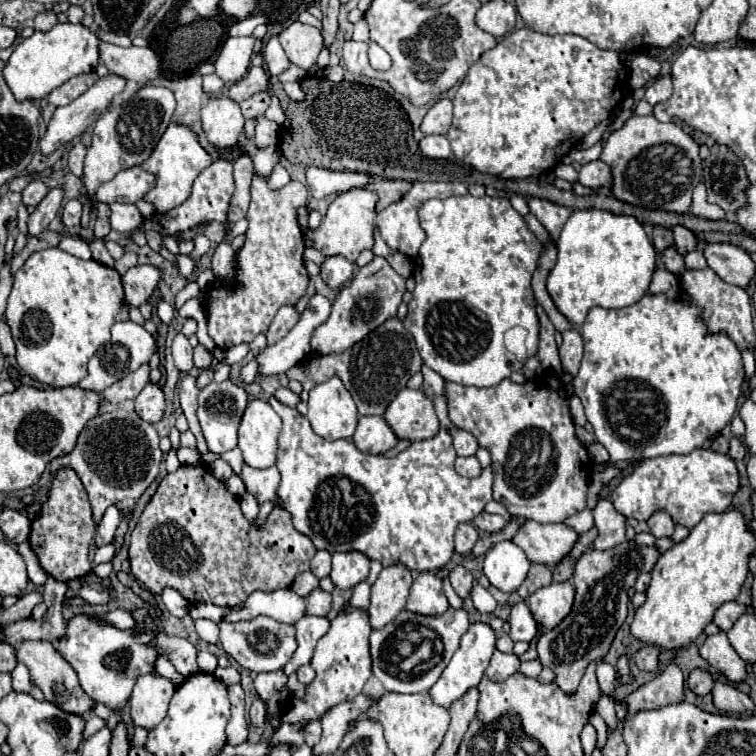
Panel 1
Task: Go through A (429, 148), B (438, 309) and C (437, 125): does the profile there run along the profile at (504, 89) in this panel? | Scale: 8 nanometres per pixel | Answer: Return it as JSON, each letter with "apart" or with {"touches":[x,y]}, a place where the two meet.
{"A":{"touches":[450,145]},"B":"apart","C":{"touches":[452,117]}}

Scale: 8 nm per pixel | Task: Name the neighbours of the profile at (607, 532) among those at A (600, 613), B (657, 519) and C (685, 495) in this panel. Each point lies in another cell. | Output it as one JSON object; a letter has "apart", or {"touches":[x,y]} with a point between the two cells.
{"A":{"touches":[608,548]},"B":"apart","C":{"touches":[617,510]}}

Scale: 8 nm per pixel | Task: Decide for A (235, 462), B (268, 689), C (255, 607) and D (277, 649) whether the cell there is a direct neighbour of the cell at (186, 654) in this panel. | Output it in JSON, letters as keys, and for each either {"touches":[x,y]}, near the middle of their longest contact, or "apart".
{"A":"apart","B":"apart","C":"apart","D":"apart"}

